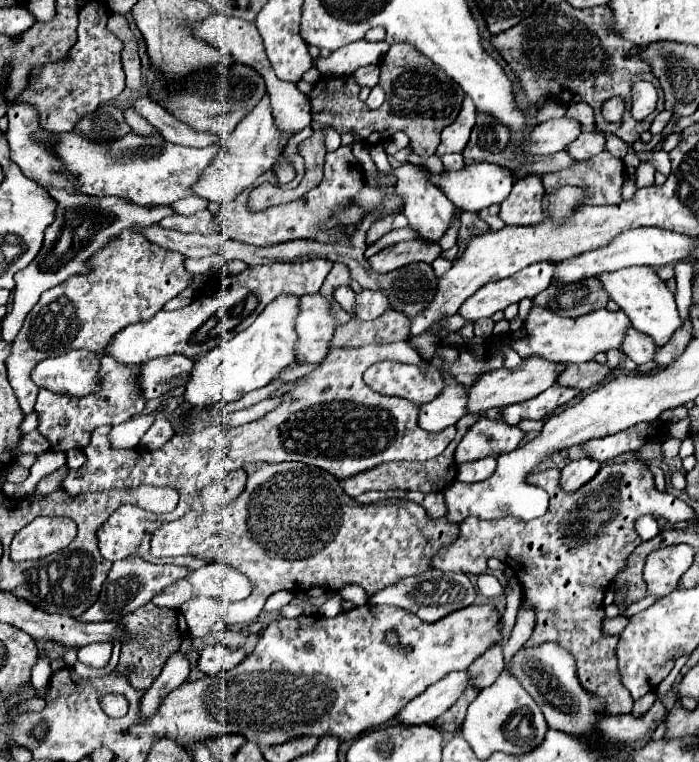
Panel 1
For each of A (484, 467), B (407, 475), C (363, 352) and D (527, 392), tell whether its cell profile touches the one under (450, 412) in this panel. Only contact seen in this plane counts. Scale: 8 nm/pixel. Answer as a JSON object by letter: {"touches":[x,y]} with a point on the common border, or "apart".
{"A":"apart","B":{"touches":[459,418]},"C":{"touches":[428,430]},"D":{"touches":[465,400]}}

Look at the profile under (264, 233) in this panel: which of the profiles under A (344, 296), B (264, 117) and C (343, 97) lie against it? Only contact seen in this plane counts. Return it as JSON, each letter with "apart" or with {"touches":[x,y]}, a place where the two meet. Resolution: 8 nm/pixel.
{"A":"apart","B":{"touches":[237,196]},"C":{"touches":[291,200]}}

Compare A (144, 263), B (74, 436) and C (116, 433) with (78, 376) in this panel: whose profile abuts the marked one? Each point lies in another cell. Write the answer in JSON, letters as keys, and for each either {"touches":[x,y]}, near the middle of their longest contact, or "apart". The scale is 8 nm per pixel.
{"A":{"touches":[55,356]},"B":{"touches":[72,393]},"C":"apart"}

